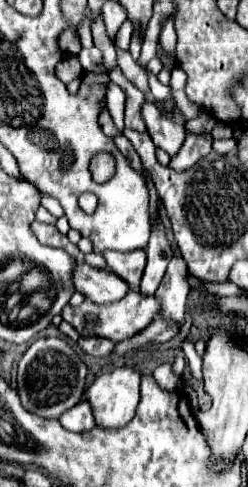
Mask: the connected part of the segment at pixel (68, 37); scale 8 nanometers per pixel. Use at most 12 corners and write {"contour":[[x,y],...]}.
{"contour":[[71,28],[57,36],[57,44],[65,54],[81,52],[79,38]]}

